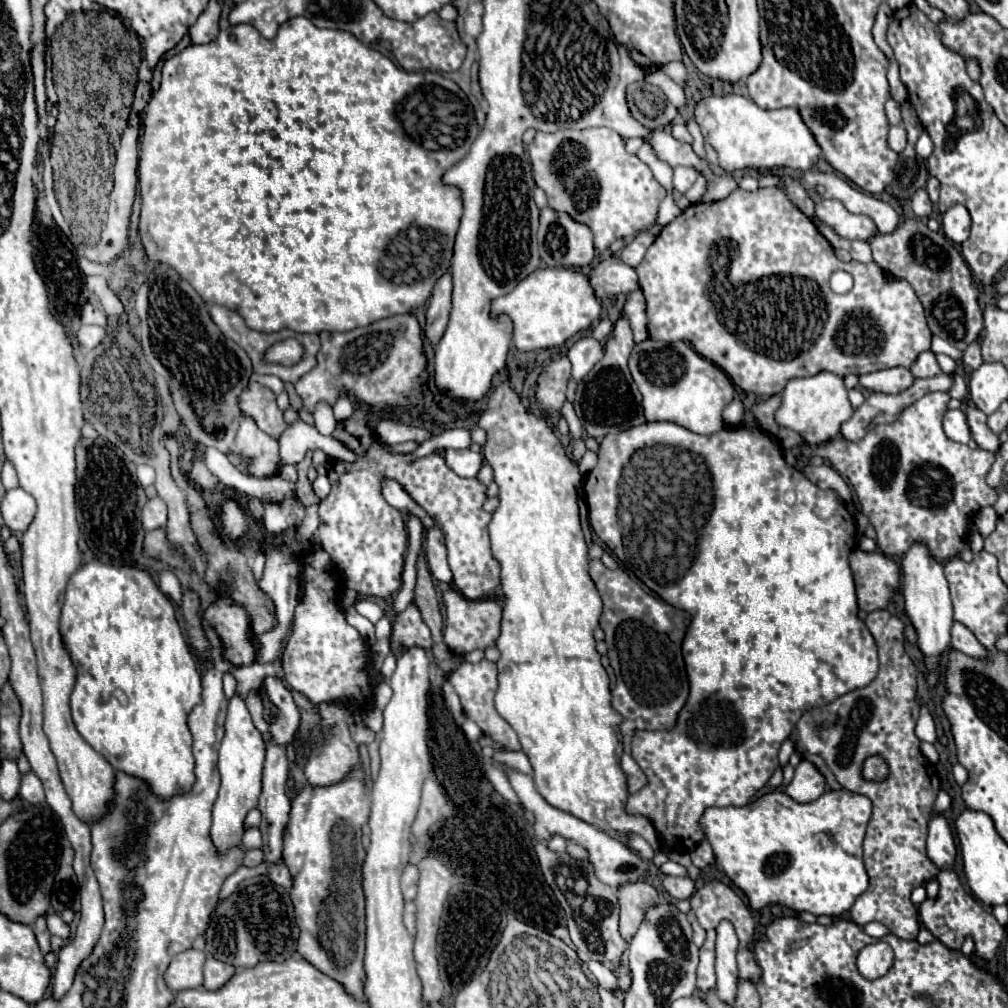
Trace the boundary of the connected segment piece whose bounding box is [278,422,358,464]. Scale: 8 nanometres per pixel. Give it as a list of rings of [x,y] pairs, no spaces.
[[[294,422],[290,428],[280,436],[280,460],[282,464],[298,464],[304,460],[308,450],[322,450],[332,458],[344,462],[356,462],[358,456],[342,446],[338,440],[330,436],[322,436],[314,426],[304,422]]]

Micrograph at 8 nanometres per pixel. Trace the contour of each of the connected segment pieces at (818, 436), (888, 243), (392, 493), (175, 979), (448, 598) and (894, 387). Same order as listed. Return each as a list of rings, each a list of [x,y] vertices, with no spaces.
[[[820,372],[810,378],[794,378],[782,392],[782,404],[776,412],[778,426],[790,428],[802,436],[806,444],[826,444],[840,434],[842,422],[852,416],[854,408],[848,400],[848,390],[840,376],[832,372]]]
[[[914,218],[904,220],[890,234],[874,234],[868,244],[876,264],[912,284],[924,306],[926,322],[934,336],[944,338],[958,350],[966,350],[966,346],[978,338],[984,320],[978,304],[978,284],[966,260],[944,234],[932,232],[922,220]]]
[[[384,478],[382,480],[382,496],[396,510],[400,510],[400,512],[412,512],[412,514],[416,514],[422,520],[424,526],[434,526],[432,518],[408,496],[408,492],[400,486],[400,482],[396,482],[392,478]]]
[[[186,950],[180,952],[172,958],[166,974],[164,974],[164,982],[166,986],[176,994],[180,990],[186,988],[200,988],[202,986],[202,964],[204,964],[206,956],[200,950]]]
[[[456,590],[444,592],[444,608],[446,608],[446,628],[444,628],[444,644],[450,650],[484,650],[486,646],[494,646],[494,640],[500,634],[500,604],[494,600],[466,600]]]
[[[902,366],[860,376],[860,386],[864,390],[880,392],[880,394],[900,394],[902,390],[910,388],[912,382],[914,382],[912,372],[908,368],[902,368]]]

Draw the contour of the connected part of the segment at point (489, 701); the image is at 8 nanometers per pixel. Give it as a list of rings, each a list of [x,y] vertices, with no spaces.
[[[484,658],[484,660],[476,662],[476,664],[472,664],[472,662],[462,662],[454,672],[450,672],[448,680],[452,682],[456,694],[460,696],[464,714],[466,714],[470,720],[474,720],[474,722],[480,726],[480,730],[482,730],[484,734],[488,734],[488,736],[490,736],[496,744],[500,744],[504,750],[520,752],[522,746],[520,746],[520,742],[518,742],[516,732],[508,726],[508,722],[506,722],[506,720],[496,712],[496,708],[494,708],[494,692],[496,692],[496,686],[498,686],[498,684],[496,684],[496,674],[498,674],[498,672],[496,672],[496,664]]]

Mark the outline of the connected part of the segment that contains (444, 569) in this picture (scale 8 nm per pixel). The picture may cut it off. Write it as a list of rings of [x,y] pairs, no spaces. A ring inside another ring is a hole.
[[[426,528],[424,530],[424,550],[428,558],[428,568],[430,574],[440,580],[440,582],[452,582],[452,572],[446,562],[446,546],[444,546],[444,536],[438,528]]]

